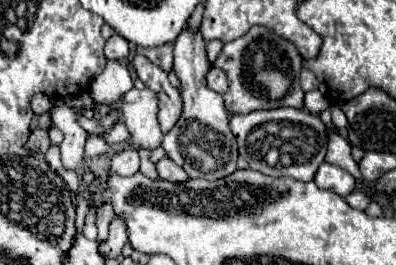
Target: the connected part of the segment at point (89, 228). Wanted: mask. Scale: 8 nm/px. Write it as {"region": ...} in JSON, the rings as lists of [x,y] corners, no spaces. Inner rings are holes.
{"region":[[[90,207],[90,213],[88,213],[88,217],[86,217],[86,225],[84,225],[84,237],[88,237],[90,241],[96,241],[96,239],[98,239],[96,219],[98,219],[98,211]]]}

